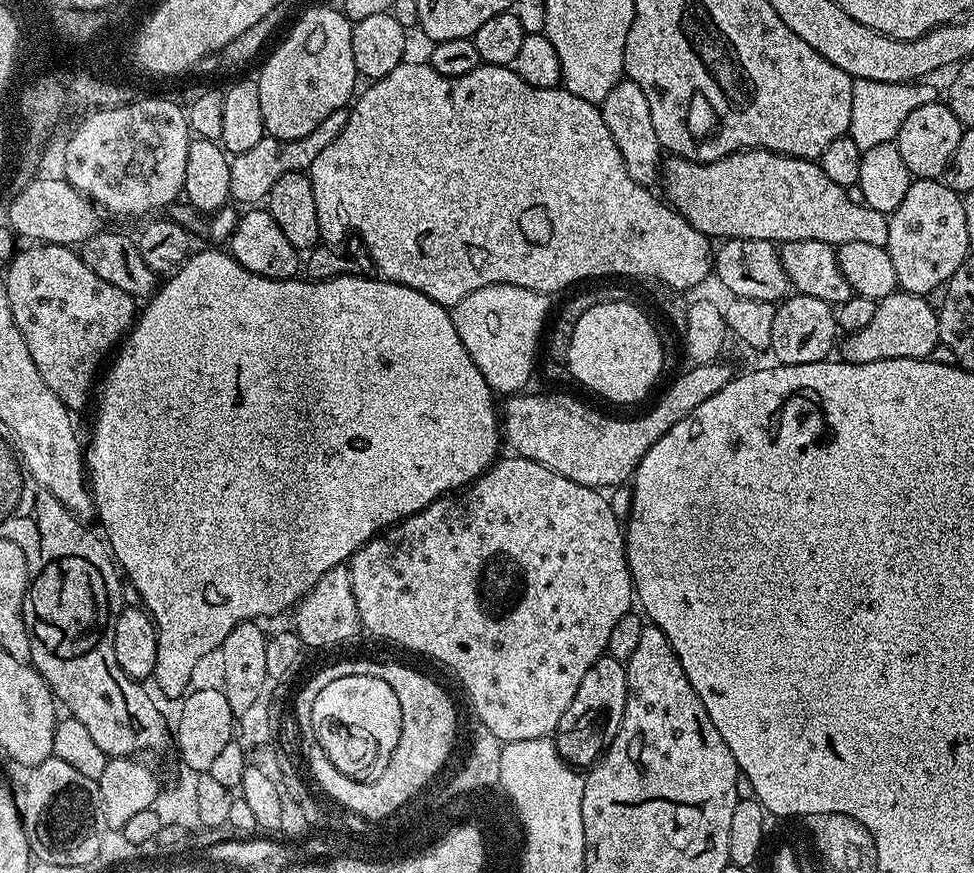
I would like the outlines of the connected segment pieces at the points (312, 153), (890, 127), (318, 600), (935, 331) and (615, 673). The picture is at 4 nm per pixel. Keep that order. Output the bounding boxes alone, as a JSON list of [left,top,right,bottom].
[[228,107,349,205],[849,79,937,151],[294,563,362,648],[838,290,940,364],[554,654,628,770]]

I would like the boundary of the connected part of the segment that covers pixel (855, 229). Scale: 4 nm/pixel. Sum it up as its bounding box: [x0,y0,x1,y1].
[662,148,889,246]

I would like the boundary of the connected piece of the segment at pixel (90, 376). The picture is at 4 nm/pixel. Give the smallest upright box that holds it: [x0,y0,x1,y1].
[2,242,138,410]

